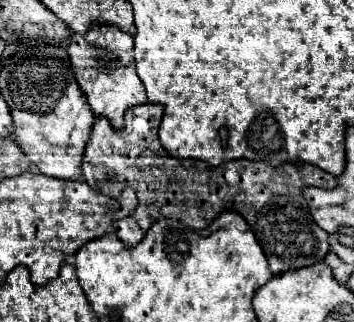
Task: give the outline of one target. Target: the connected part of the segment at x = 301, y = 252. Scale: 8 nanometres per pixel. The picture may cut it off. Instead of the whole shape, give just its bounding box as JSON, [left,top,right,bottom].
[84,104,338,274]

